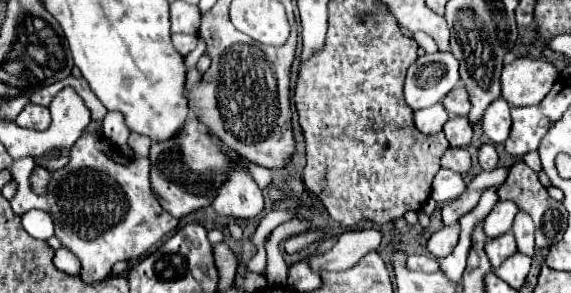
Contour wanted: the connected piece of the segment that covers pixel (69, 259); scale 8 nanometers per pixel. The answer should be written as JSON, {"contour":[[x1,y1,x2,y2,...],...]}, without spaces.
{"contour":[[56,250,56,256,54,256,54,264,58,270,66,272,66,274,74,274,78,276,80,272,80,260,70,252,70,250]]}

